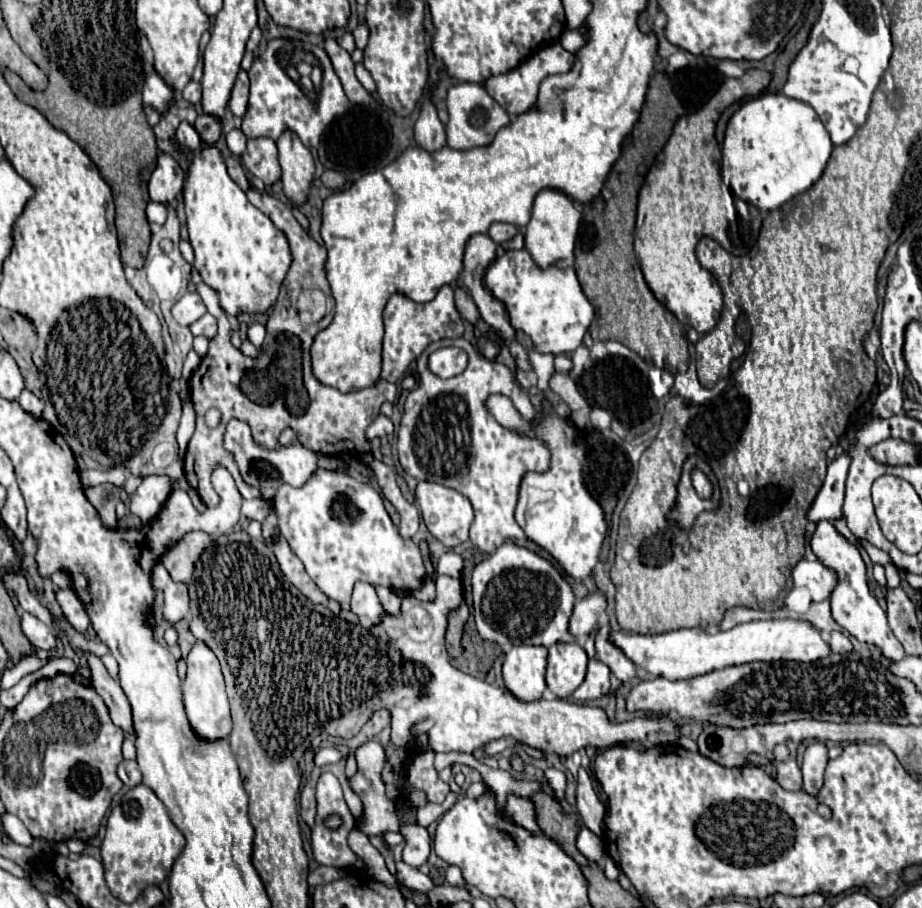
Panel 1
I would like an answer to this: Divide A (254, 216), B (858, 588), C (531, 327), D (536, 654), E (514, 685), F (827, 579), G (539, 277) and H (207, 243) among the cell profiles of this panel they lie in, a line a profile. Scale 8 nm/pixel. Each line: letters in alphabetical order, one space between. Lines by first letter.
A H
B
C G
D E
F

